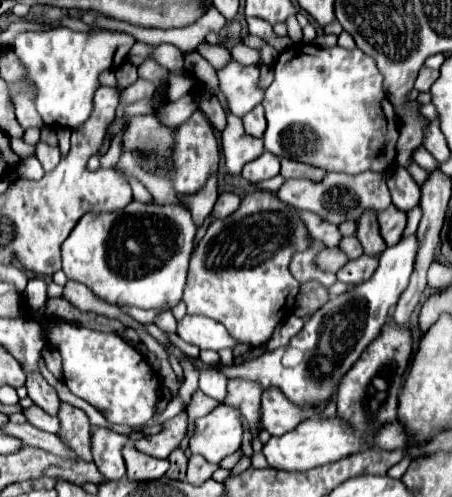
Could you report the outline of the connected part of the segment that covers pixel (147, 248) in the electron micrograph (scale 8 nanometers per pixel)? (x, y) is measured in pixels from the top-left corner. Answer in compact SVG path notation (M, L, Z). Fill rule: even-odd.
M132 200L124 210L112 214L88 214L84 216L74 232L62 244L62 270L68 280L88 286L94 296L114 306L136 306L136 308L174 308L186 284L188 260L194 250L196 224L186 208L180 206L160 206L160 204L140 204Z

